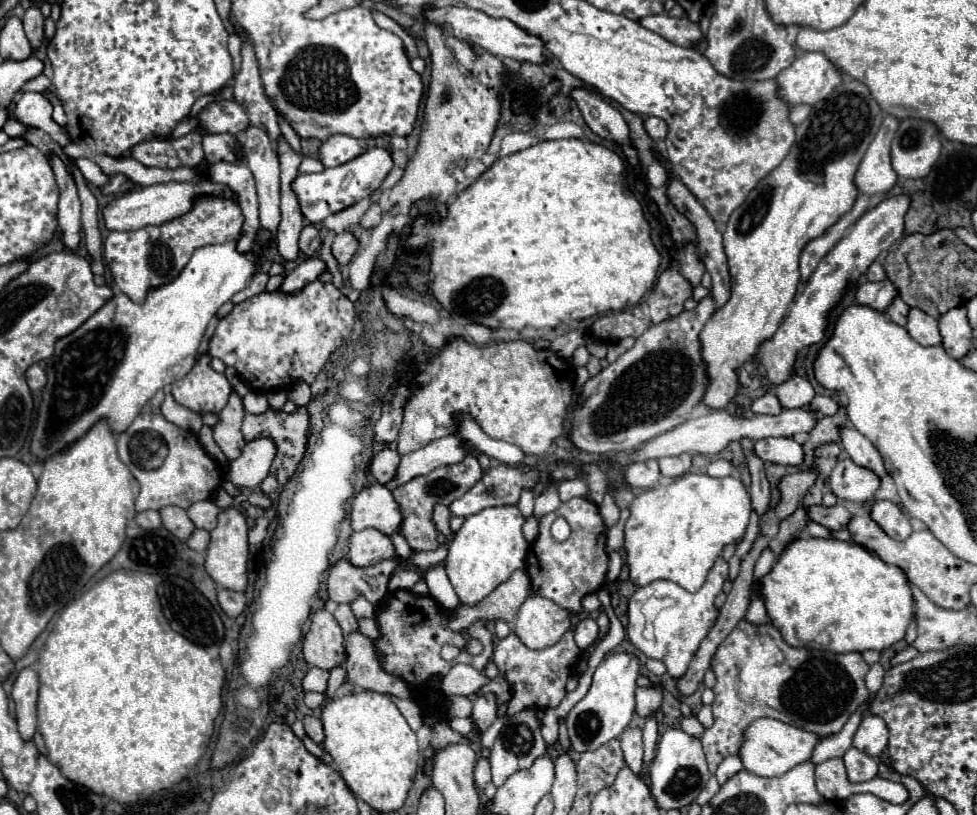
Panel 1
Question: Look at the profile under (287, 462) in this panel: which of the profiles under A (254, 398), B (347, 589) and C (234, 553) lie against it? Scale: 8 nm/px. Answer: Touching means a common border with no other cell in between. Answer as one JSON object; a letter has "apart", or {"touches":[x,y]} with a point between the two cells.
{"A":{"touches":[257,413]},"B":"apart","C":"apart"}

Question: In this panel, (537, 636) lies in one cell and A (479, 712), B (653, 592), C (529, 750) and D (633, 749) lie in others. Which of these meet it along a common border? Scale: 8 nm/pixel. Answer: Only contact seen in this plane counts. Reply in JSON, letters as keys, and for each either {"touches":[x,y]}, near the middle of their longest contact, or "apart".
{"A":"apart","B":"apart","C":"apart","D":"apart"}

